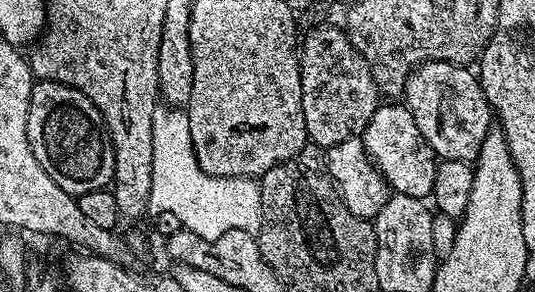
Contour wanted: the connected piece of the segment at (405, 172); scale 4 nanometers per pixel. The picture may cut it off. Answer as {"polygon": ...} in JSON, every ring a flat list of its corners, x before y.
{"polygon":[[385,102,375,110,363,133,365,148,394,193,428,197,435,186,438,161,432,144,421,136,415,118,401,102]]}

